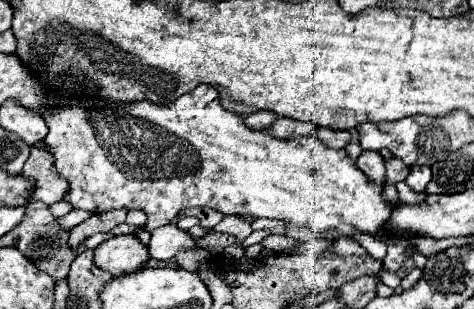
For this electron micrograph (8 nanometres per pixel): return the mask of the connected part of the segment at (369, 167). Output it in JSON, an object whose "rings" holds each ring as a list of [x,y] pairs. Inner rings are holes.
{"rings":[[[363,150],[361,156],[357,158],[357,166],[365,172],[365,176],[371,182],[377,182],[377,184],[383,184],[385,182],[385,160],[381,158],[379,152]]]}

